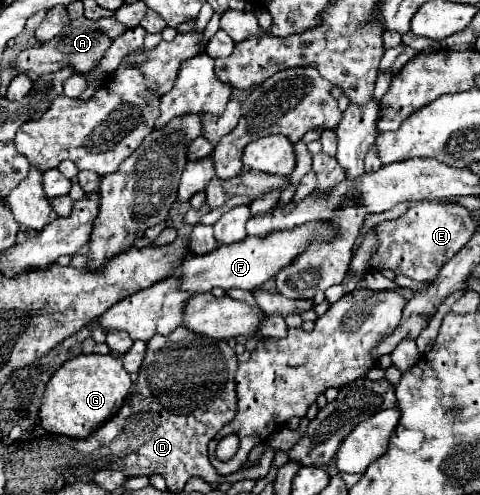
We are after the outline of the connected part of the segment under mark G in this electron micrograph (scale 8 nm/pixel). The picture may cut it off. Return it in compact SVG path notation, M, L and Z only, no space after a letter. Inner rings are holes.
M77 355L63 363L47 383L47 391L41 403L41 423L47 431L85 439L111 419L123 405L131 389L131 377L125 371L121 357L117 355Z

